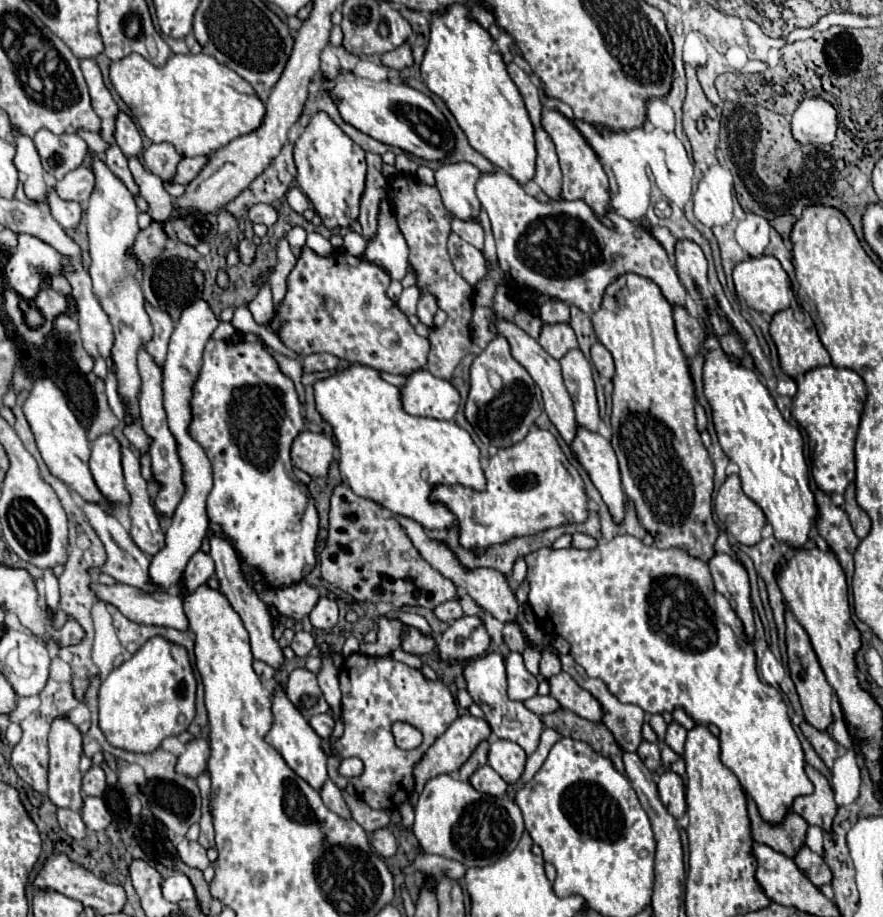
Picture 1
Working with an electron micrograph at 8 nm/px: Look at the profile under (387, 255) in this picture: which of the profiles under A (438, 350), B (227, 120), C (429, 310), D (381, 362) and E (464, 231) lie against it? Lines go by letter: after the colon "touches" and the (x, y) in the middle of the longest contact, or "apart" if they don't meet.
A: touches (400, 230)
B: apart
C: apart
D: touches (378, 267)
E: apart

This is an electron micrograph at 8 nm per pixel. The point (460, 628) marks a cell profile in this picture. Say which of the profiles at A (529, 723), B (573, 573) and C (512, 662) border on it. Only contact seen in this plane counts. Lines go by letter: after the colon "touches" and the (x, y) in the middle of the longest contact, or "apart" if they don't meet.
A: touches (478, 657)
B: apart
C: apart

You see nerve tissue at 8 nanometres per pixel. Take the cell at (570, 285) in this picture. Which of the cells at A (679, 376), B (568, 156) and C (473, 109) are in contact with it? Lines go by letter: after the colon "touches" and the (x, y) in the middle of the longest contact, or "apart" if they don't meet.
A: touches (640, 275)
B: touches (593, 210)
C: touches (510, 176)

